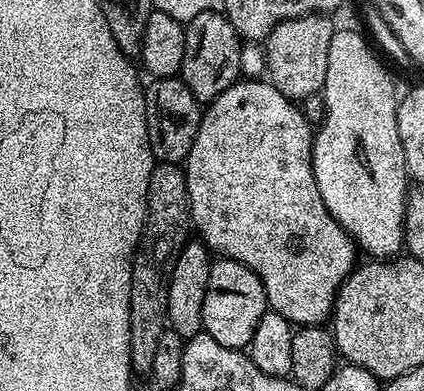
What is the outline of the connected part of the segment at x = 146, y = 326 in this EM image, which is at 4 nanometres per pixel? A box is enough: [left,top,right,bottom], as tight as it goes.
[130,163,192,373]

